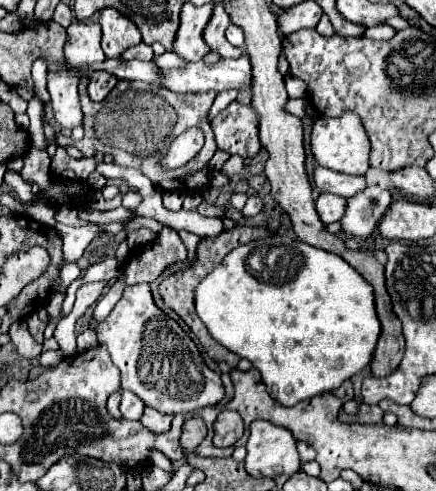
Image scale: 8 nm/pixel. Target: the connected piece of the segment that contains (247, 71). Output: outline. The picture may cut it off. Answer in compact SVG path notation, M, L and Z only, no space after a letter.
M243 53L239 59L223 59L217 61L215 65L205 65L203 61L197 63L189 63L185 69L165 69L165 81L163 85L175 93L201 93L201 91L229 91L229 89L237 89L237 91L245 91L251 87L253 83L253 67L249 63L249 55Z

